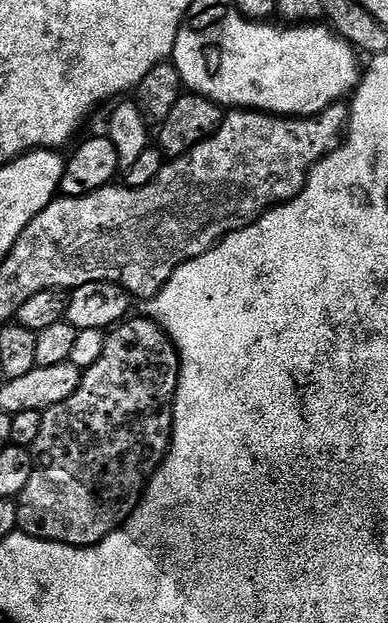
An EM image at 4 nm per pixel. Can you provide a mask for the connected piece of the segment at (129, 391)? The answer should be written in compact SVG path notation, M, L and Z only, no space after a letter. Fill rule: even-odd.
M127 319L107 335L111 336L103 342L98 361L83 371L76 394L42 413L40 434L32 445L32 478L16 500L18 528L27 536L77 548L98 544L136 511L150 477L170 451L180 357L170 337L155 320L134 319Z

